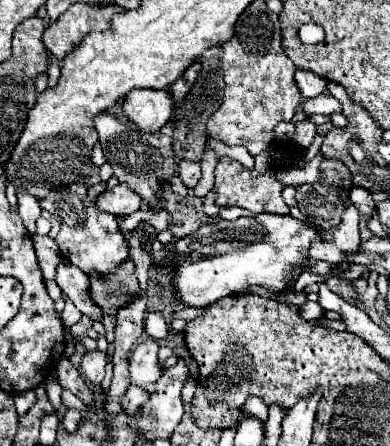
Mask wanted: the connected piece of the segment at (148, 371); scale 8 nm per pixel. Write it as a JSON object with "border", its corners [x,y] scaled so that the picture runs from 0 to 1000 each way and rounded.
{"border":[[[377,760],[346,778],[346,787],[331,800],[336,863],[377,868],[413,845],[413,827],[403,827],[403,787],[408,787],[408,774],[392,760]]]}

